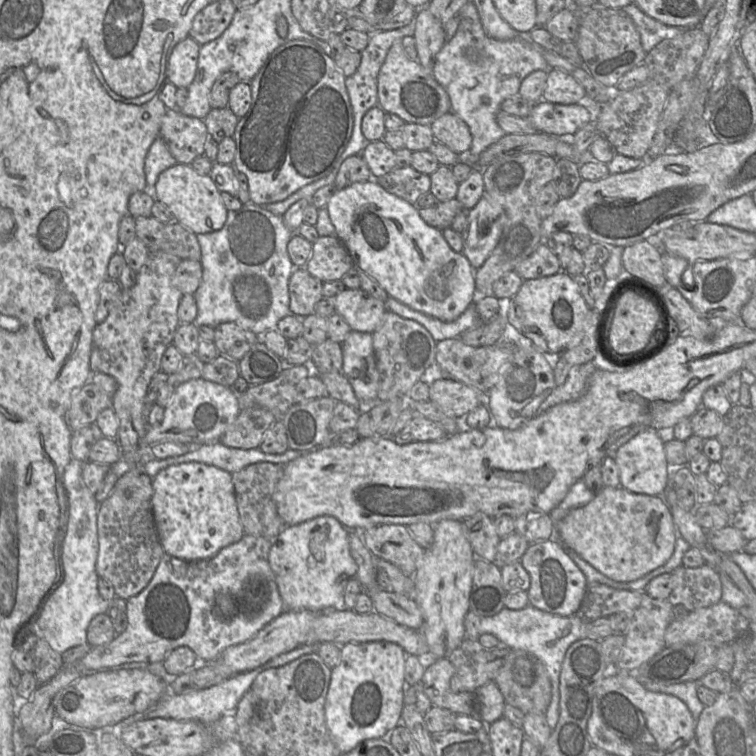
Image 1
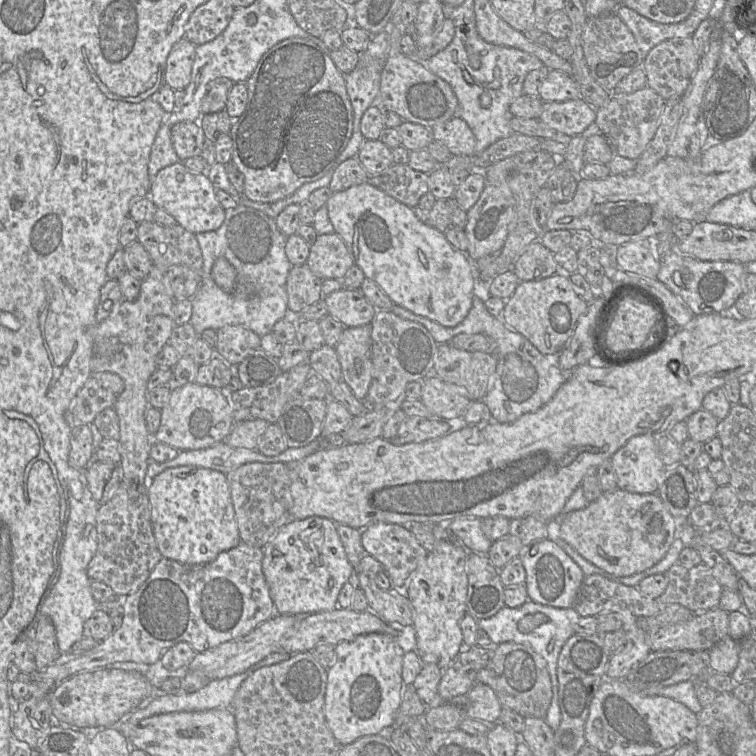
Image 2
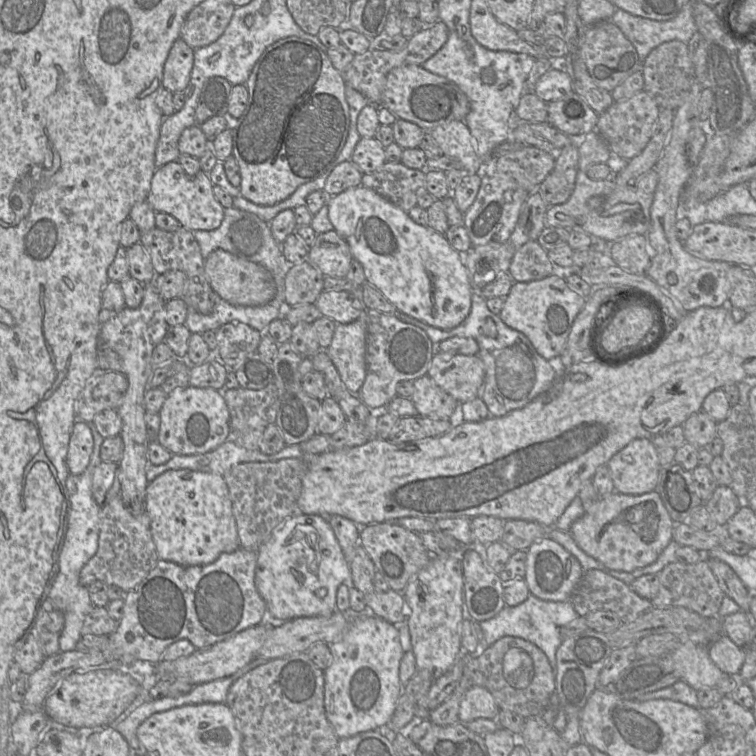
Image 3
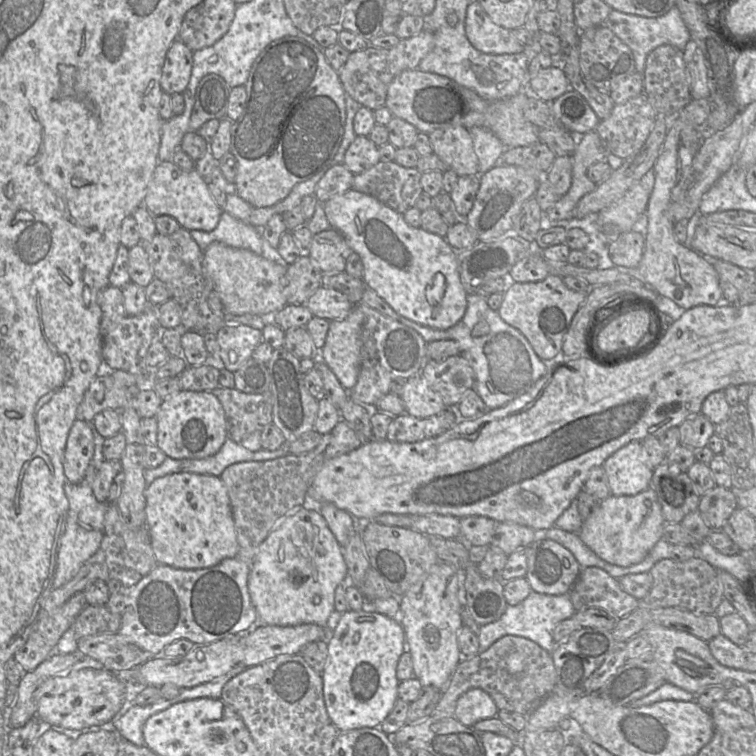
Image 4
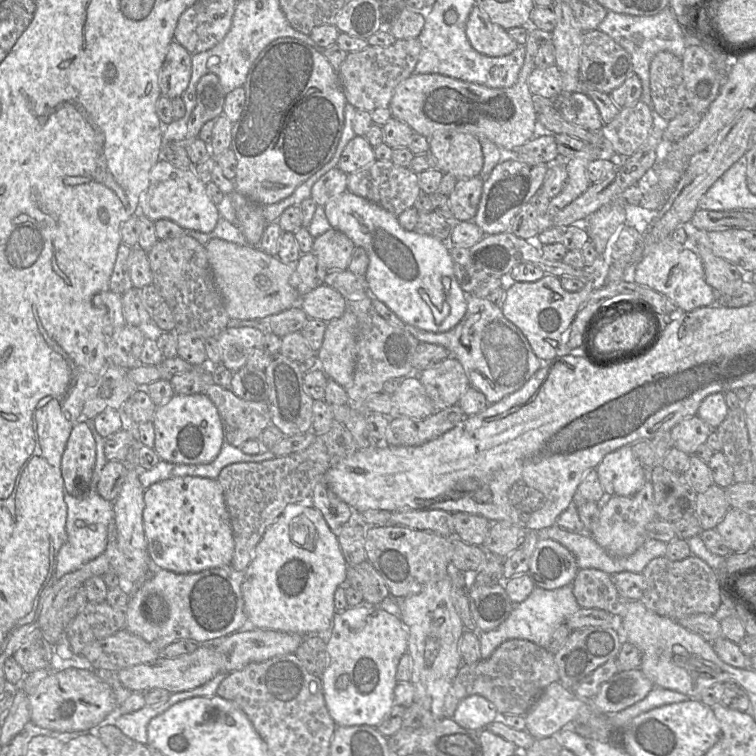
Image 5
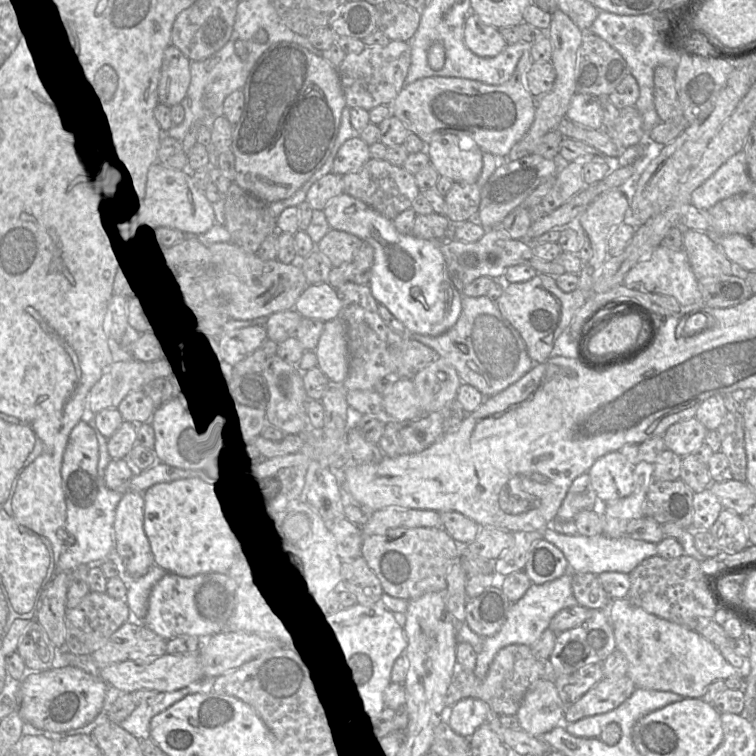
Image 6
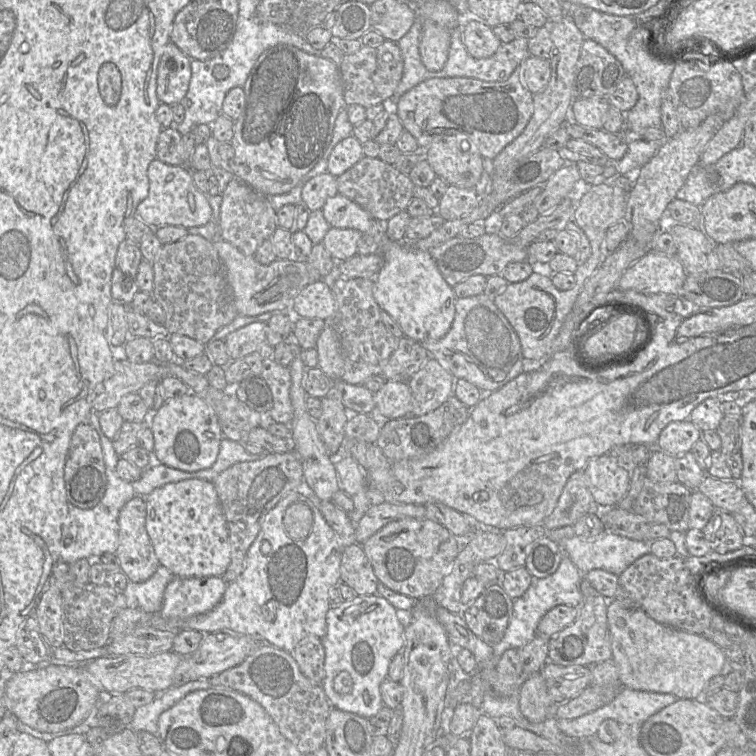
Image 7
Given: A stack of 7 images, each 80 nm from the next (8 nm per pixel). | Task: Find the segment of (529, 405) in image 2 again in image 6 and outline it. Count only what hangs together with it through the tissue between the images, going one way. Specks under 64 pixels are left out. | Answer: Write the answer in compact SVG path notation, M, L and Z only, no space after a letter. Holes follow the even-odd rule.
M462 295L460 316L444 334L421 335L405 327L405 339L418 341L435 350L439 358L444 358L455 368L463 383L477 388L485 397L506 389L534 366L520 333L504 318L496 303L486 295Z

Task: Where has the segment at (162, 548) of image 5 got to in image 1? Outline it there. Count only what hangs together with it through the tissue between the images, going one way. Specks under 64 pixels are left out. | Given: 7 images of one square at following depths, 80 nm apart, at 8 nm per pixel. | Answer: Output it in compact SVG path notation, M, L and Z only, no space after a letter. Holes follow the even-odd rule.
M187 462L168 466L152 479L152 512L166 554L185 561L209 559L245 535L232 474L216 466Z

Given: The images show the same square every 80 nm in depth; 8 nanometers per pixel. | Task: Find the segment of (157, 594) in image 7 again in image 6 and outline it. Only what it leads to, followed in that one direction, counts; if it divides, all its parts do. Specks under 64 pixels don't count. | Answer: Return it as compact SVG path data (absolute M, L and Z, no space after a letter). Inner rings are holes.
M152 565L146 574L137 578L128 579L128 591L126 603L131 612L131 617L137 621L142 621L148 605L148 598L154 585L167 572L157 565Z

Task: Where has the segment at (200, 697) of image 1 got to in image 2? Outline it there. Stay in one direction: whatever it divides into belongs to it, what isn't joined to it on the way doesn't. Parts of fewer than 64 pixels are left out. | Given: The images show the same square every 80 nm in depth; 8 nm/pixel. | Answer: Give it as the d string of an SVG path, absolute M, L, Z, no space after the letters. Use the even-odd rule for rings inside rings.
M276 651L271 653L261 661L251 666L248 670L241 674L225 677L222 679L210 680L210 682L202 689L193 693L181 693L181 694L157 694L155 698L144 708L136 711L123 725L120 727L120 732L129 741L129 735L131 735L131 729L138 724L142 719L148 718L157 714L171 713L171 712L183 712L183 711L205 711L217 708L230 708L233 698L238 691L241 684L258 669L280 663L287 660L290 654L283 651Z

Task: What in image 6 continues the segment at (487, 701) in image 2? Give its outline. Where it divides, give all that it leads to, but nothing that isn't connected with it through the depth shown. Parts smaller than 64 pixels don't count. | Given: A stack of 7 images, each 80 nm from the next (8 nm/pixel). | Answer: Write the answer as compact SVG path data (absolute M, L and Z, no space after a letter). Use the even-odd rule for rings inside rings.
M462 698L452 706L449 725L457 734L470 737L494 714L490 706L479 698Z

